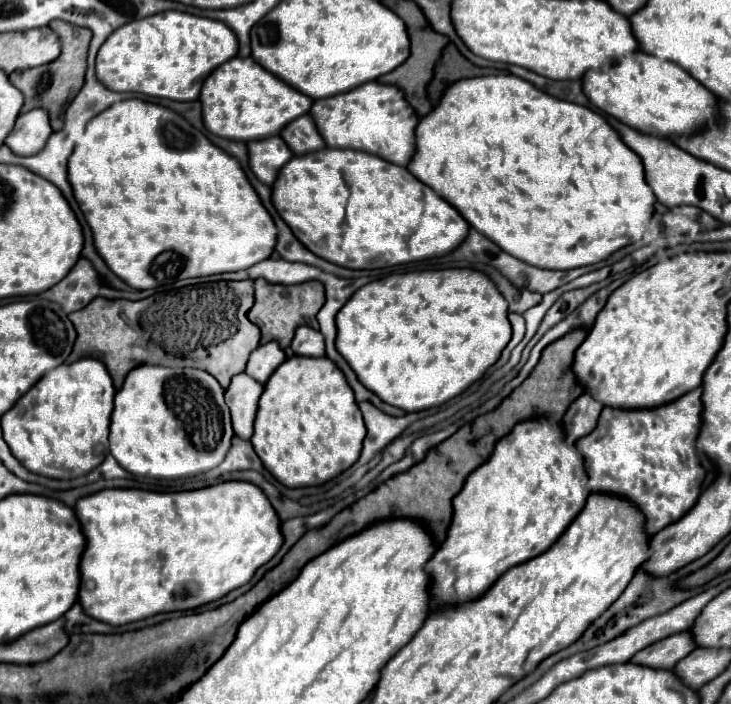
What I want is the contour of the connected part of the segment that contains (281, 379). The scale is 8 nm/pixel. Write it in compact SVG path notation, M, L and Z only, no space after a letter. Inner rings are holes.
M293 355L265 383L251 443L277 481L287 487L311 487L349 469L361 455L365 433L353 389L341 369L327 357Z

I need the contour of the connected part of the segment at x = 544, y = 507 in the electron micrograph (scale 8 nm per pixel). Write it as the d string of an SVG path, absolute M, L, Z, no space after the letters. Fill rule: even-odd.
M545 417L517 423L511 433L497 441L491 457L467 477L461 493L453 499L453 523L449 535L427 563L427 569L433 575L431 609L445 603L477 599L507 569L547 551L585 507L589 493L585 459L575 449L575 443L567 439L563 425Z

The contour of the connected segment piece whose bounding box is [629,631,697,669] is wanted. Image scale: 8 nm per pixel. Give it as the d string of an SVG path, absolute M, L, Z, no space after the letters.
M685 631L641 649L641 653L635 653L635 657L629 659L629 663L651 667L651 669L673 669L673 665L677 665L677 661L687 657L695 647L697 645L691 633Z

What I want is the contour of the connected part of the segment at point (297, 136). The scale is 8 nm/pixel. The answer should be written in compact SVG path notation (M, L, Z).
M303 115L291 121L281 131L281 137L289 145L289 149L293 149L293 155L305 155L325 147L325 141L317 133L317 127L313 125L313 119L309 115Z

